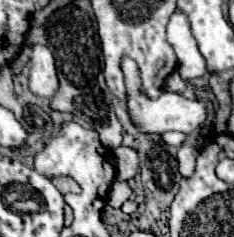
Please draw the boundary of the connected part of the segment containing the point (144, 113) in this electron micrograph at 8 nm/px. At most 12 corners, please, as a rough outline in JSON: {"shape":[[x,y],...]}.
{"shape":[[138,64],[120,68],[126,108],[142,134],[190,134],[206,120],[206,106],[182,94],[158,98],[142,90]]}

